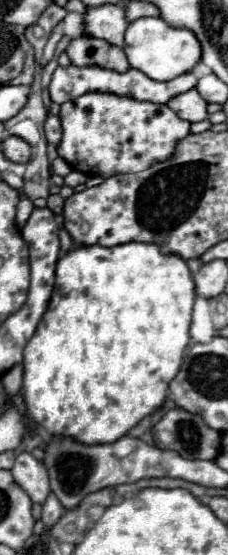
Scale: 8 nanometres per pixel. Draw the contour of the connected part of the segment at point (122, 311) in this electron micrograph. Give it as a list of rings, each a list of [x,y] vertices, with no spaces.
[[[128,242],[128,244],[118,244],[114,248],[102,248],[102,246],[78,246],[70,252],[66,252],[58,264],[56,264],[56,286],[52,300],[48,304],[46,314],[42,316],[34,336],[26,344],[23,350],[23,394],[26,402],[26,410],[30,420],[36,424],[44,426],[48,434],[52,436],[72,436],[74,440],[82,444],[110,444],[122,438],[124,434],[130,432],[144,416],[152,414],[162,406],[166,400],[166,390],[168,382],[178,374],[184,350],[190,342],[190,316],[192,316],[192,306],[196,298],[196,286],[190,274],[190,268],[186,260],[178,254],[164,254],[158,244],[144,244],[144,242]]]

